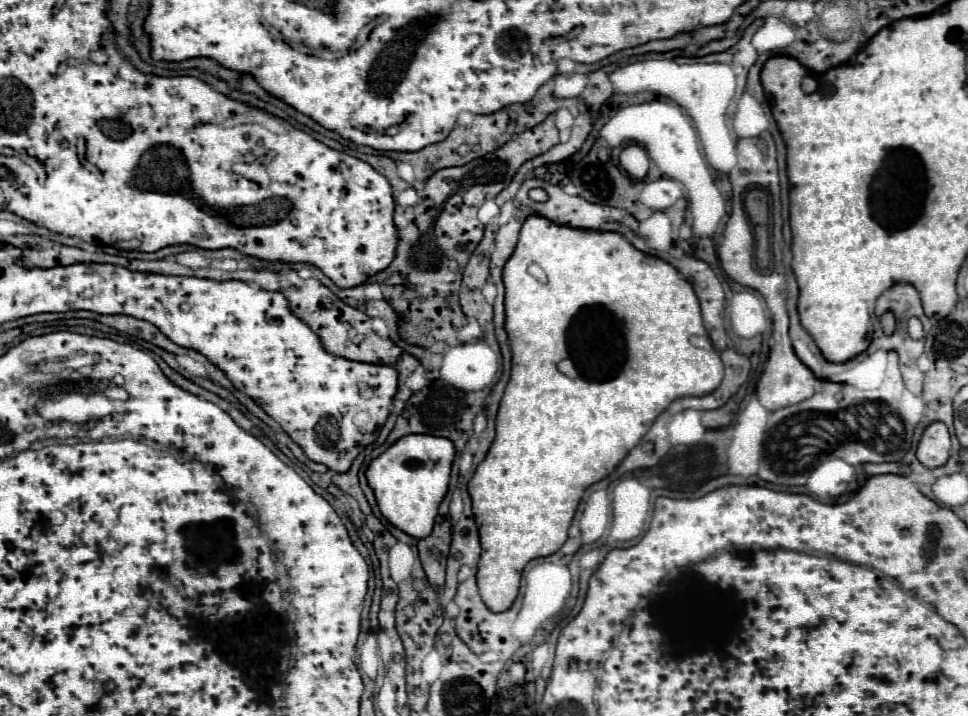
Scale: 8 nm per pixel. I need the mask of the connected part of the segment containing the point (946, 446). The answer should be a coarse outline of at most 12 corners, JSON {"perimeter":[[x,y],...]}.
{"perimeter":[[942,422],[924,428],[916,458],[936,468],[950,456],[950,434]]}

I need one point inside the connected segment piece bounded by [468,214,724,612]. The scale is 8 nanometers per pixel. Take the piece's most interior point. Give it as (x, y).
(633, 325)

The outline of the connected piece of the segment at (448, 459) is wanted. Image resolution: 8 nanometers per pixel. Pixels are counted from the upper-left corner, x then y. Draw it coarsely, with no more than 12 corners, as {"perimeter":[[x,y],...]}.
{"perimeter":[[410,434],[374,458],[366,480],[382,516],[430,536],[454,444]]}

